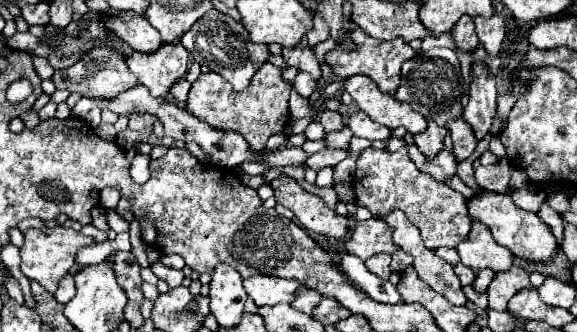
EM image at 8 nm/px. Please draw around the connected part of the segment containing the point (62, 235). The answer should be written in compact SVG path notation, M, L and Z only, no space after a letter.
M54 226L54 228L28 228L24 232L24 244L20 246L20 270L28 280L36 280L42 288L46 288L50 294L56 292L58 280L68 274L70 266L74 266L74 254L80 246L90 246L92 238L84 236L78 230Z

